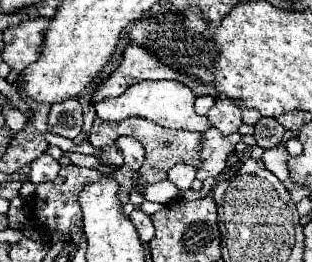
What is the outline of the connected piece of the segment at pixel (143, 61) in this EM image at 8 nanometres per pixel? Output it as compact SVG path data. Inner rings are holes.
M128 45L122 53L120 65L98 85L98 89L92 93L90 99L92 99L92 103L98 103L108 97L118 97L118 95L122 95L122 91L128 85L134 85L142 79L176 79L176 81L182 81L184 85L188 85L196 97L198 95L220 97L218 91L214 89L214 85L204 85L188 75L172 71L166 65L158 63L156 57L150 55L144 47Z

